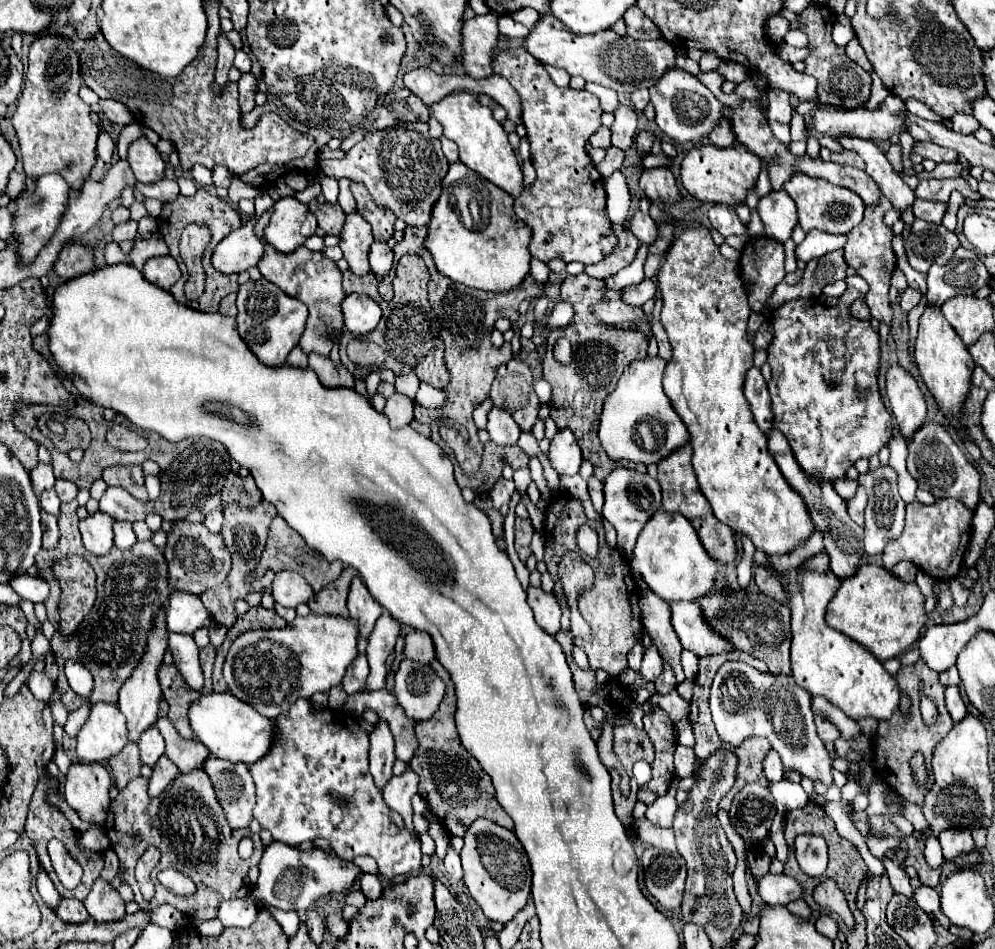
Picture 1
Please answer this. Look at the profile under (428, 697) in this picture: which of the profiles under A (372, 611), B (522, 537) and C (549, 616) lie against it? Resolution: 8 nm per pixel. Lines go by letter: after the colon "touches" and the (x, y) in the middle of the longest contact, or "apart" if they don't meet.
A: apart
B: apart
C: apart

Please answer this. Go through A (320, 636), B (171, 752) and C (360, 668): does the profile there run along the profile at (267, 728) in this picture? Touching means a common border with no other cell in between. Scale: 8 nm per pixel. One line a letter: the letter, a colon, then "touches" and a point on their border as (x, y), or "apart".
A: touches (250, 705)
B: touches (204, 745)
C: apart

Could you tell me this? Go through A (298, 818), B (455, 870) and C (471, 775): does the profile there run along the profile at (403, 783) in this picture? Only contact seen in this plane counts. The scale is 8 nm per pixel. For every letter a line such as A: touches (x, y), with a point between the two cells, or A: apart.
A: touches (397, 814)
B: apart
C: touches (416, 775)

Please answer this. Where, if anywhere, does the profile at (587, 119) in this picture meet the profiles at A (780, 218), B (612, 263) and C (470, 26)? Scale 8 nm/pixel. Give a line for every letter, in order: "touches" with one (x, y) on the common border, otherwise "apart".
A: apart
B: touches (610, 252)
C: touches (491, 64)

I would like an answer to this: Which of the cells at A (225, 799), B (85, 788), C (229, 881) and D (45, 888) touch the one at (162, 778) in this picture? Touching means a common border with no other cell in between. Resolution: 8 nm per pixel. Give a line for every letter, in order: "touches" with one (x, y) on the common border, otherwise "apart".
A: apart
B: apart
C: touches (161, 791)
D: apart

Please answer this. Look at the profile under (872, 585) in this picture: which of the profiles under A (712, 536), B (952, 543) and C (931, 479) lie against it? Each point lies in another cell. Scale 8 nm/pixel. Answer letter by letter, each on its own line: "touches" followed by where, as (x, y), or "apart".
A: apart
B: touches (884, 567)
C: apart

